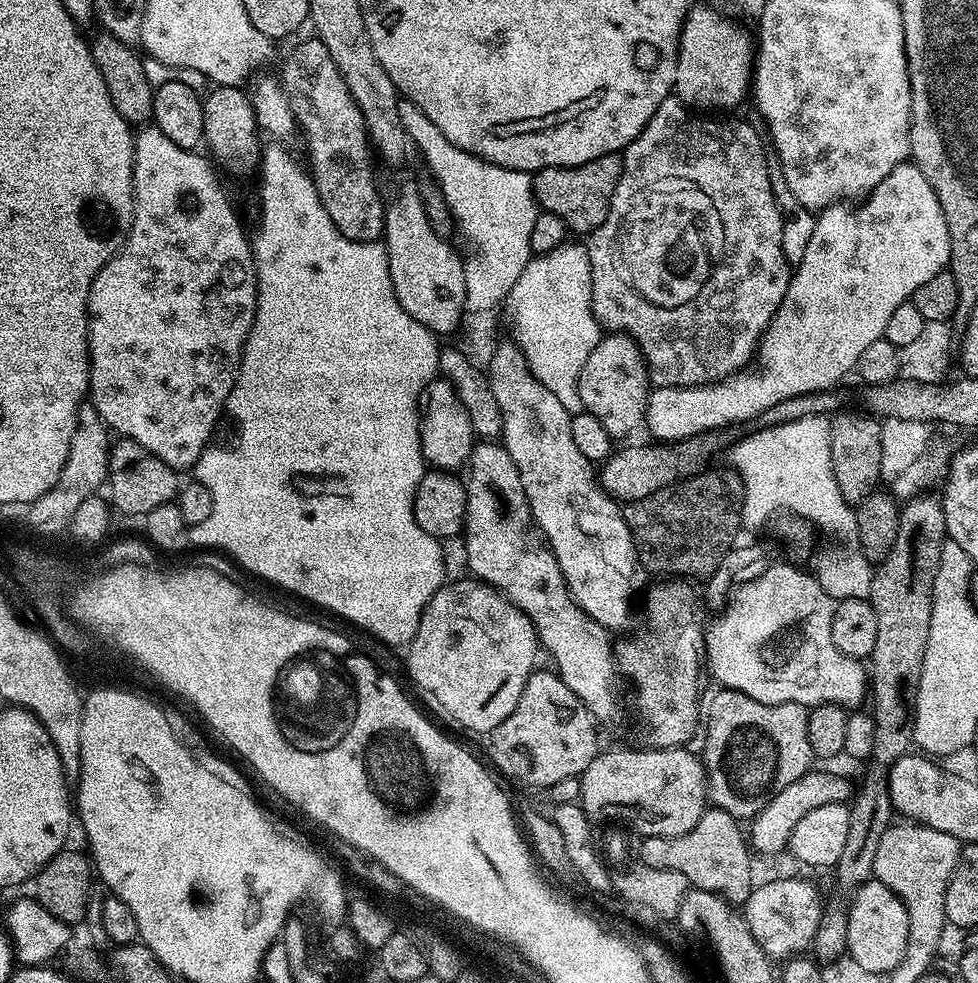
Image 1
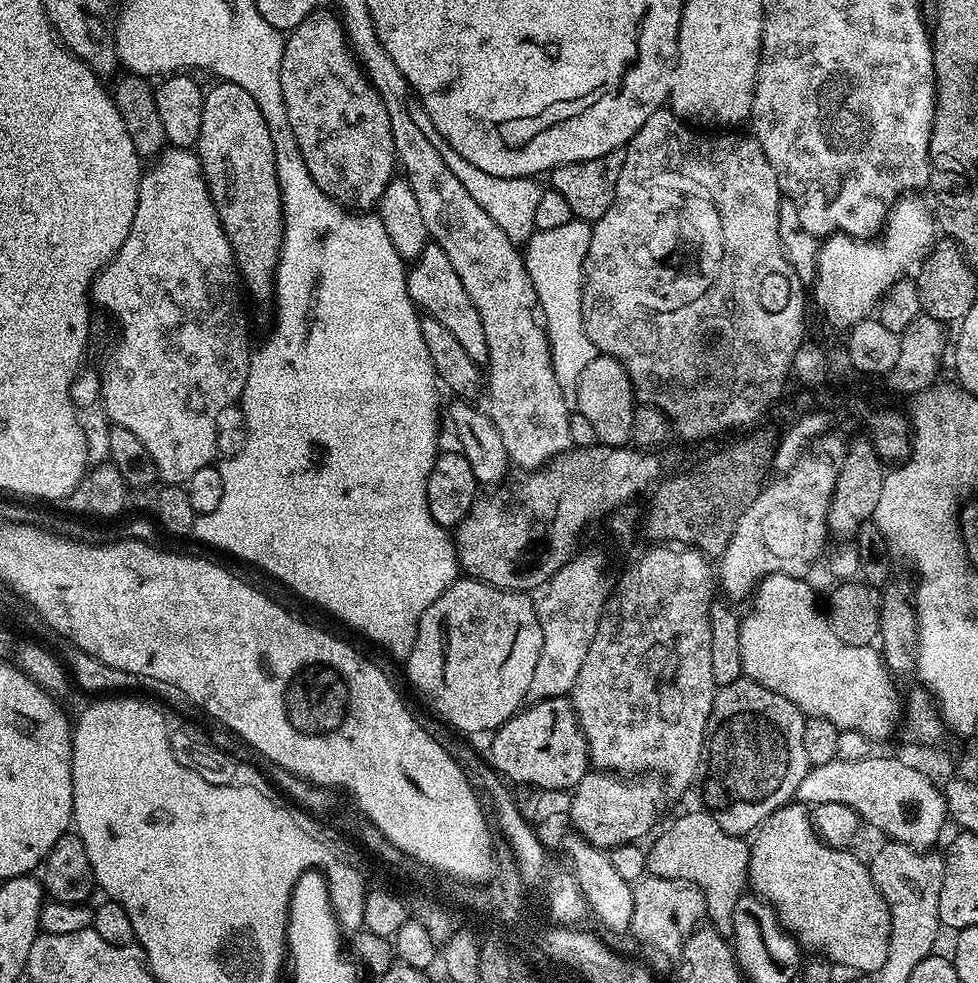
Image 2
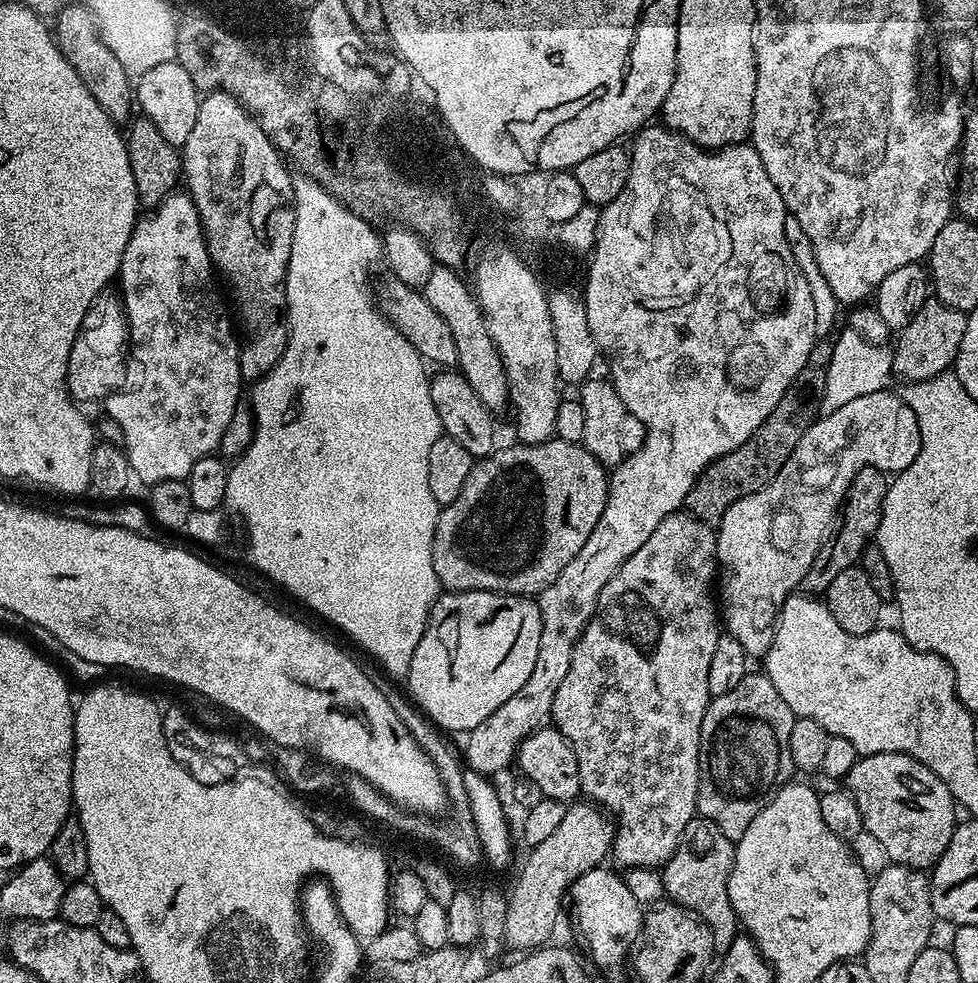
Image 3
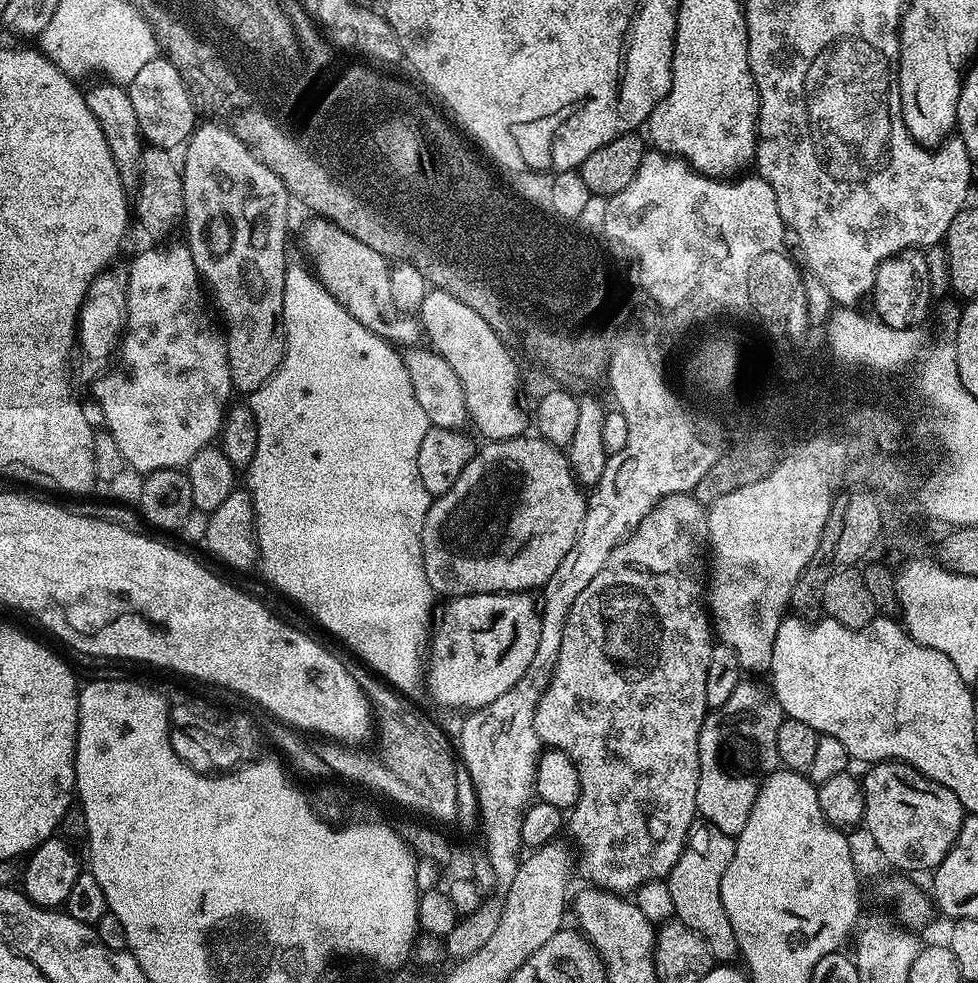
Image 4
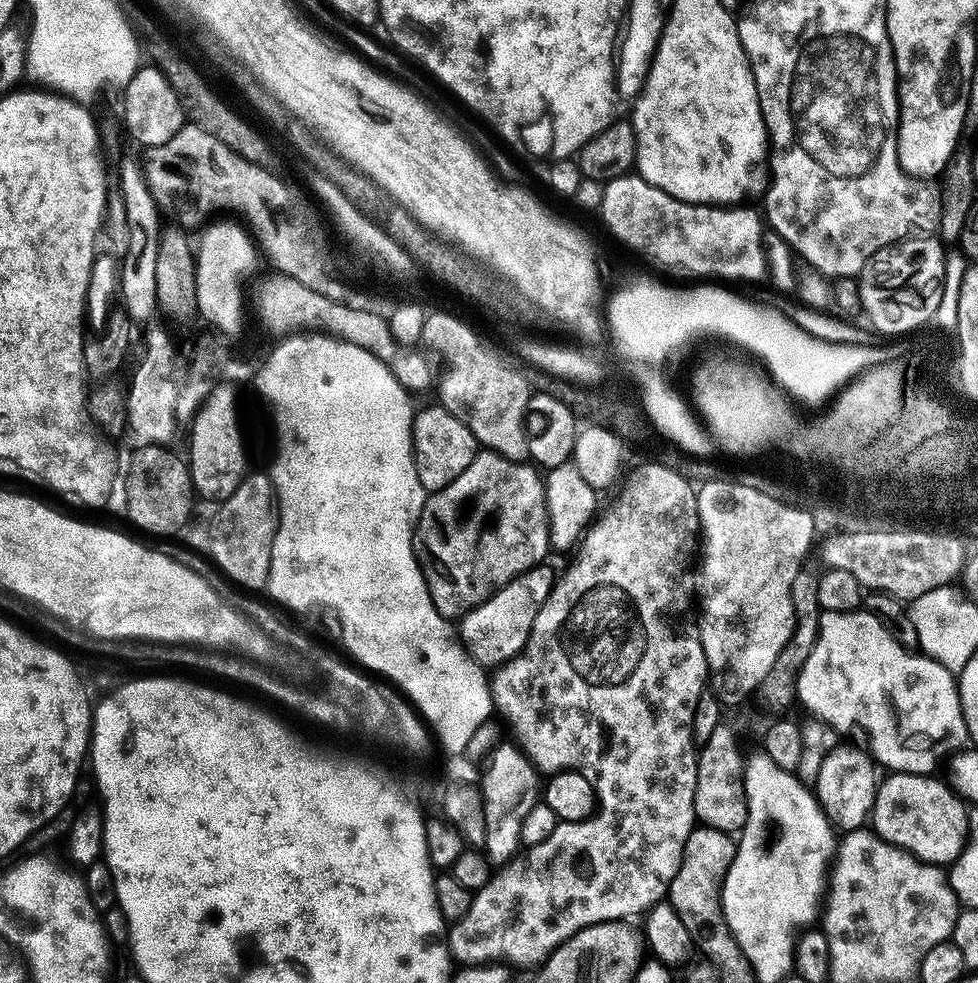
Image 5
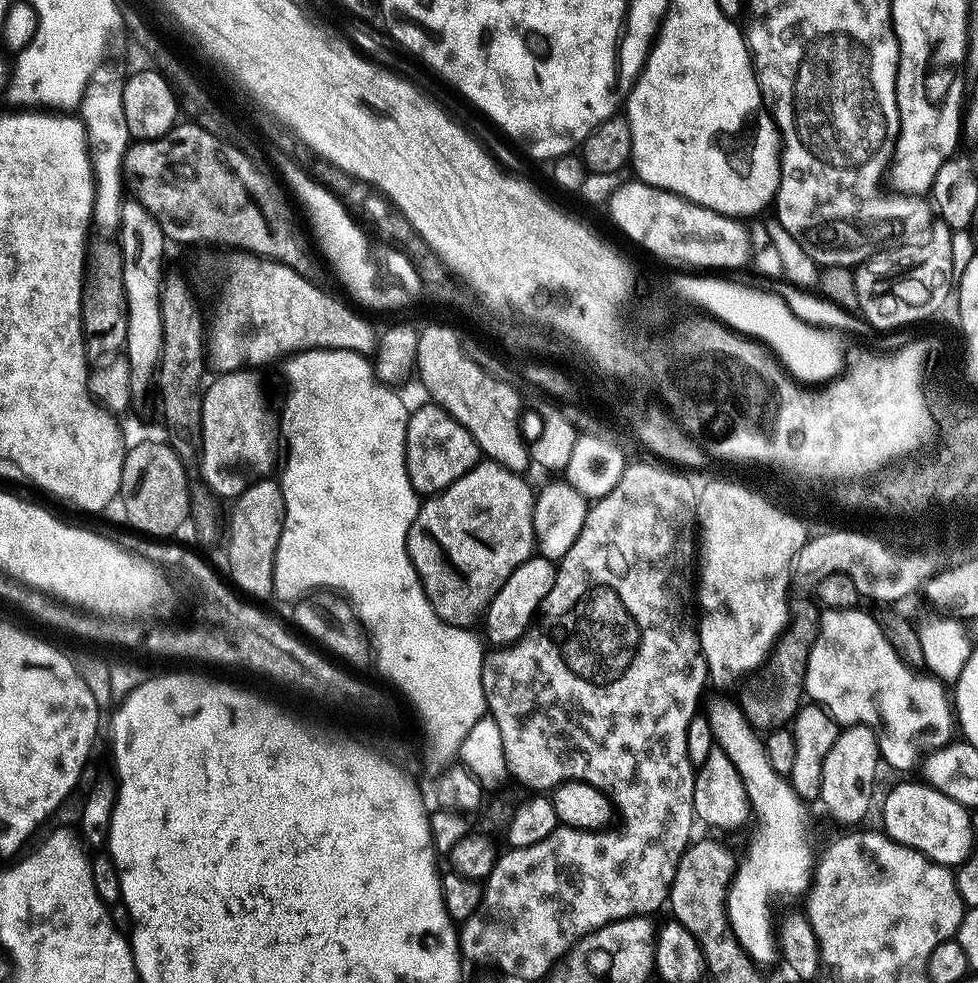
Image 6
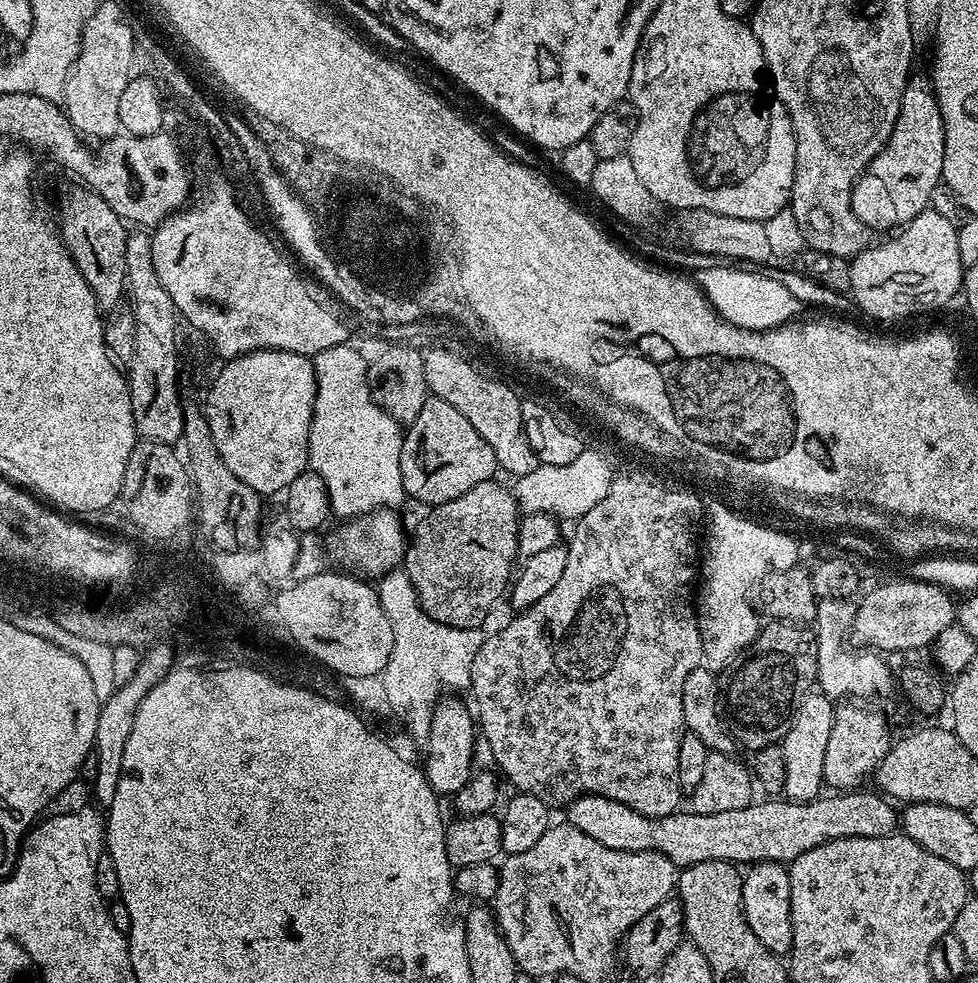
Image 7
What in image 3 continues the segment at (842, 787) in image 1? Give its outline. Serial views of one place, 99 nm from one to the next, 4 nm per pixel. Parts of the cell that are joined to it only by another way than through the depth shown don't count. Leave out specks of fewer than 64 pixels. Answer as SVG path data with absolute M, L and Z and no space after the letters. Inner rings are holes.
M887 752L860 756L846 778L846 791L858 804L864 832L880 843L891 863L931 869L942 858L958 823L958 805L938 774L906 754Z

